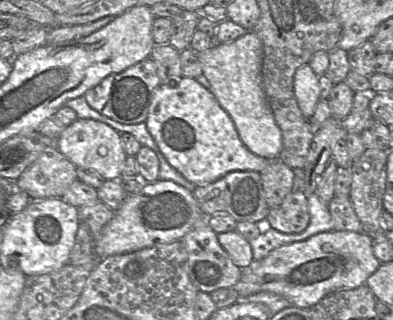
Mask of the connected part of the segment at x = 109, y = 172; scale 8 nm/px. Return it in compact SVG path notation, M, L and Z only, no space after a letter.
M77 118L66 126L59 138L58 150L76 167L94 171L104 180L116 180L122 175L122 166L128 156L120 133L111 126L94 119Z

